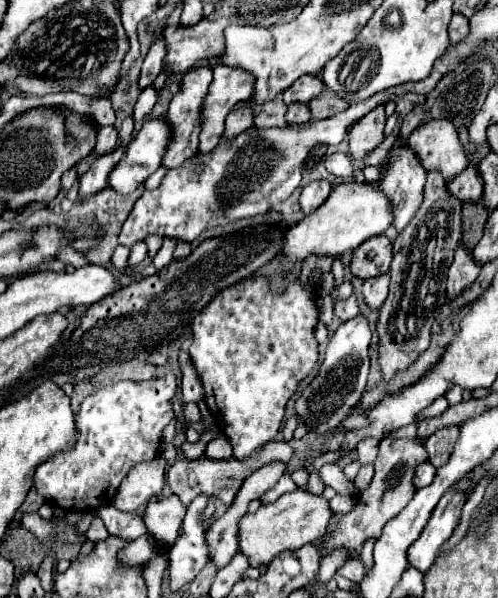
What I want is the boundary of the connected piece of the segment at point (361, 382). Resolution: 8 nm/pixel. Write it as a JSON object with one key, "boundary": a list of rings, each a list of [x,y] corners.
{"boundary":[[[356,315],[354,319],[342,323],[336,329],[334,337],[330,339],[330,345],[326,349],[326,359],[318,375],[304,391],[296,395],[296,413],[300,421],[304,421],[316,433],[334,431],[346,417],[346,411],[350,411],[350,407],[358,403],[358,395],[362,395],[368,381],[370,343],[372,343],[372,329],[366,317]]]}

